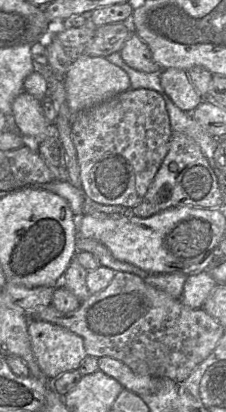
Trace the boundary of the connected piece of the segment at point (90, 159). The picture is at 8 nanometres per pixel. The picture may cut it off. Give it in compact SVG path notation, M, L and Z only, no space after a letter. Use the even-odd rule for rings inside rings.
M132 89L73 116L71 137L76 150L85 199L133 208L141 202L169 150L172 129L162 96L150 89Z

